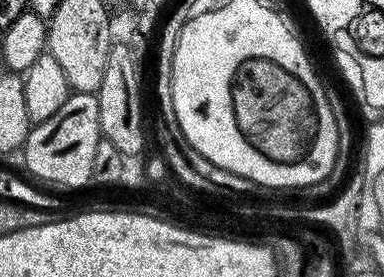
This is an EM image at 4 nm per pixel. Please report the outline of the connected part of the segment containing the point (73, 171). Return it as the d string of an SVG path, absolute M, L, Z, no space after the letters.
M72 91L57 114L32 127L21 149L21 157L37 179L59 188L83 188L92 183L93 157L100 138L98 95Z

